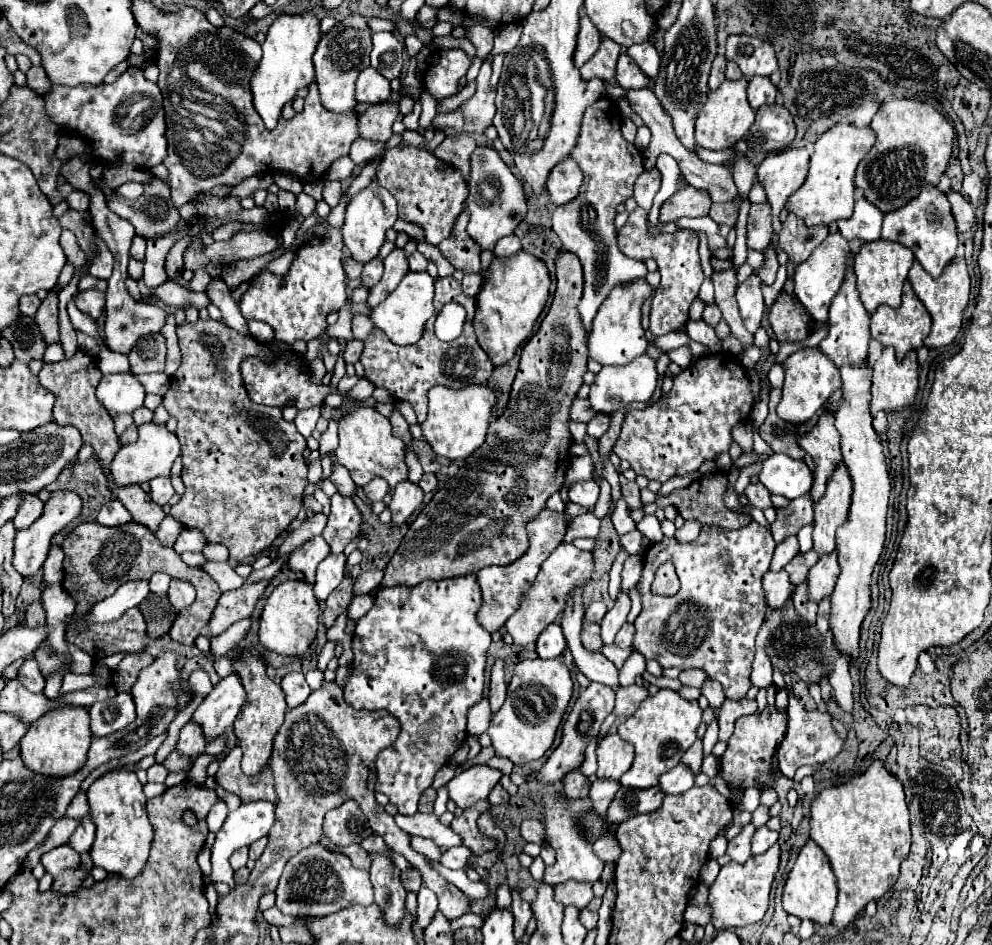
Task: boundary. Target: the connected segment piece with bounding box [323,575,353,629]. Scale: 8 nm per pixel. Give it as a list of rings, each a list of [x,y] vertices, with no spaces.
[[[345,575],[343,583],[327,597],[325,601],[325,609],[323,609],[323,625],[329,629],[335,619],[347,609],[347,605],[353,599],[353,583],[351,583],[351,575]]]

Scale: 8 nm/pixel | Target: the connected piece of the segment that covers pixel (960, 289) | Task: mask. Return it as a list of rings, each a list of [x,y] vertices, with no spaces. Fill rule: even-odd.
[[[953,259],[941,273],[941,277],[931,277],[927,271],[923,271],[923,267],[913,261],[913,267],[909,271],[909,281],[917,293],[917,297],[923,301],[923,305],[927,307],[931,319],[933,319],[933,325],[931,325],[931,333],[925,337],[923,345],[929,347],[929,349],[935,349],[935,347],[945,347],[949,345],[959,329],[961,329],[961,323],[963,323],[963,309],[967,307],[969,303],[969,285],[971,285],[971,279],[969,279],[969,271],[967,271],[967,265],[965,265],[965,259]]]

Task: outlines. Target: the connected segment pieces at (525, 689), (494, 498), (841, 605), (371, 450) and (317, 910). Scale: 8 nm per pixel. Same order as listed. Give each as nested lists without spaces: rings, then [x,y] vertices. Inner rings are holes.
[[[551,623],[537,639],[537,655],[541,659],[525,659],[515,665],[511,683],[507,687],[507,699],[493,715],[487,729],[497,757],[507,757],[515,765],[521,765],[533,759],[541,759],[551,749],[573,691],[569,669],[565,663],[555,659],[565,651],[565,645],[567,643],[563,639],[561,625]]]
[[[559,251],[555,257],[555,279],[557,289],[551,301],[551,307],[541,321],[539,331],[527,341],[521,351],[519,371],[515,375],[509,403],[501,417],[489,423],[485,443],[473,451],[459,467],[457,475],[451,477],[433,499],[419,511],[415,521],[409,525],[399,549],[385,567],[385,575],[379,587],[407,585],[415,587],[417,583],[431,579],[449,579],[467,573],[475,573],[487,565],[507,565],[519,559],[527,551],[527,519],[533,519],[543,507],[551,493],[559,491],[569,467],[569,409],[571,403],[583,385],[583,375],[587,373],[587,331],[581,323],[577,305],[583,295],[583,269],[579,257],[571,251]]]
[[[865,361],[863,365],[843,365],[841,371],[841,391],[843,391],[843,405],[835,411],[835,425],[841,433],[841,449],[843,461],[853,479],[853,503],[847,515],[847,521],[837,529],[837,551],[839,551],[839,565],[841,575],[833,591],[833,607],[831,607],[831,633],[839,647],[839,651],[847,651],[851,659],[857,657],[859,651],[859,629],[861,621],[865,619],[871,597],[869,597],[869,583],[875,563],[883,551],[885,541],[885,511],[889,499],[889,473],[883,457],[881,439],[871,425],[869,413],[869,399],[871,399],[871,365]]]
[[[359,407],[351,415],[339,421],[339,447],[335,451],[339,465],[343,465],[355,485],[367,485],[371,479],[381,477],[395,487],[399,481],[407,479],[407,463],[405,463],[405,445],[391,433],[391,425],[387,417],[377,413],[373,407]]]
[[[311,845],[299,851],[283,869],[279,885],[275,889],[275,907],[285,915],[305,915],[305,917],[325,917],[347,909],[351,905],[371,905],[373,891],[369,881],[369,871],[353,867],[353,863],[341,855],[333,853],[323,845]]]

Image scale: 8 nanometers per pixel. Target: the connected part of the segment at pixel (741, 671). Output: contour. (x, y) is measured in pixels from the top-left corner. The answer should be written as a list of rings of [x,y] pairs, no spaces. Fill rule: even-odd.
[[[755,521],[741,529],[703,525],[699,537],[691,543],[679,543],[675,537],[663,537],[659,543],[651,543],[643,555],[643,573],[637,583],[643,609],[635,619],[635,649],[645,659],[655,659],[661,667],[703,669],[705,673],[709,673],[709,679],[715,679],[723,685],[727,699],[743,699],[751,687],[749,675],[755,655],[755,637],[765,617],[765,593],[761,587],[761,577],[765,575],[765,571],[769,571],[773,551],[775,541],[771,537],[771,531]],[[667,559],[671,559],[675,565],[681,589],[677,595],[659,597],[651,593],[651,583],[657,567],[663,565]]]

